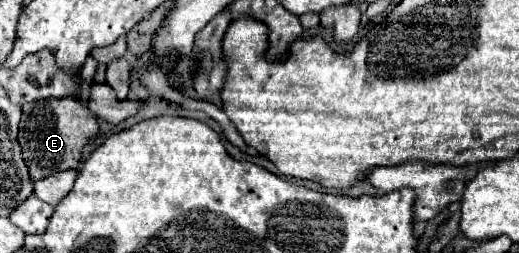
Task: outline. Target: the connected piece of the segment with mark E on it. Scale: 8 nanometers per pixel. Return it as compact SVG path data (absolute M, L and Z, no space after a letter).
M75 96L47 98L23 108L19 122L19 144L23 160L29 168L31 180L47 178L55 172L77 168L81 150L91 136L99 132L99 122L91 110L87 110Z

